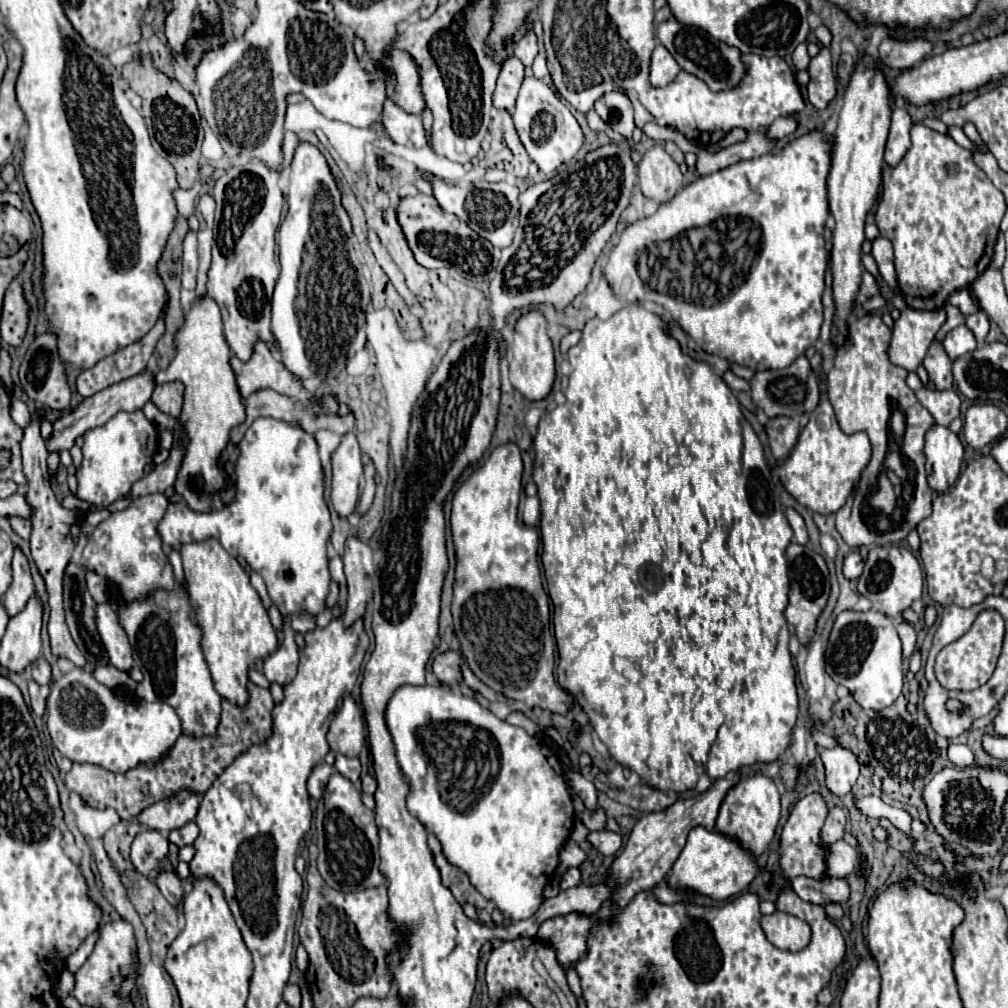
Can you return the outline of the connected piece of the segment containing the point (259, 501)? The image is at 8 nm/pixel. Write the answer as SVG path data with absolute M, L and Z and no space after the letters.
M259 417L239 443L235 499L223 509L207 513L193 511L187 503L169 503L157 533L163 545L175 551L185 543L215 537L225 551L233 557L243 557L265 579L269 597L283 617L317 617L325 609L331 585L327 567L331 519L323 491L323 469L315 437L303 431L301 425Z

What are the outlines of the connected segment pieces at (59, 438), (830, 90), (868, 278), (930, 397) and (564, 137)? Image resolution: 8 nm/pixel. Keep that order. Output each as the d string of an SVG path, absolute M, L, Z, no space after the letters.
M143 371L135 377L129 377L121 383L115 383L103 391L99 391L97 395L91 395L91 397L85 397L73 411L61 415L59 419L55 419L53 423L53 433L51 437L47 439L47 449L49 451L63 451L63 449L71 449L75 445L75 439L79 435L83 435L85 431L89 429L95 429L95 427L101 427L105 425L115 413L119 411L127 411L127 413L133 413L133 411L139 411L143 409L143 405L151 399L151 393L153 393L153 373L151 371Z
M821 47L819 55L809 63L809 83L807 83L809 103L817 109L825 109L827 103L835 97L835 73L831 63L831 53L827 47Z
M863 271L861 293L863 293L863 297L865 297L865 299L871 299L871 297L875 297L875 295L879 295L879 293L881 293L877 279L875 279L875 277L873 277L869 271Z
M921 389L917 391L919 402L923 403L935 421L943 427L947 427L955 417L959 417L961 399L955 391L931 391L931 389Z
M535 77L523 79L523 85L521 85L521 91L517 97L517 109L513 115L513 123L515 123L521 145L529 153L531 161L537 163L537 167L543 173L551 173L565 161L573 159L573 155L585 143L583 131L581 131L577 119L567 109L567 105L557 99L557 95L551 91L551 87L547 83L543 83L541 79L535 79Z

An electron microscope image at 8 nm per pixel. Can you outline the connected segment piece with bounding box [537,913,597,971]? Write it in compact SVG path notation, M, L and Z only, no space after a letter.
M569 913L541 923L537 937L543 939L557 953L559 965L567 971L587 955L589 931L597 925L593 915Z

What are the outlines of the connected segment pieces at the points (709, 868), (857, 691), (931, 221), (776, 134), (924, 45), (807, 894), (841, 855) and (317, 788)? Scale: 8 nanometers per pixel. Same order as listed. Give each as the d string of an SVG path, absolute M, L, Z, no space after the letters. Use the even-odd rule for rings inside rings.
M705 827L691 829L683 851L679 853L671 873L667 875L667 883L673 889L693 891L697 895L711 897L715 901L725 901L731 895L743 891L757 875L755 859L735 841L717 831L707 831Z
M843 611L837 615L829 645L827 645L827 673L839 685L845 685L855 701L873 711L881 711L901 695L903 689L903 659L901 641L893 621L879 611Z
M919 123L919 125L913 125L913 129L911 129L911 141L913 141L913 145L911 145L911 149L909 149L909 151L907 151L907 155L905 155L905 157L903 157L903 159L901 159L901 163L899 163L899 165L897 165L897 167L893 167L893 169L891 169L891 167L885 167L885 169L883 169L883 195L881 195L881 205L879 205L879 207L877 207L877 211L875 211L875 225L877 225L877 227L879 227L879 233L881 233L881 235L883 235L883 237L887 237L887 239L889 239L889 241L891 241L891 243L893 243L893 249L895 249L895 269L897 269L897 281L899 281L899 289L901 289L901 293L903 293L903 297L905 297L905 301L907 301L907 305L909 305L909 307L913 307L913 309L929 309L929 311L931 311L931 309L937 309L937 307L943 307L943 305L945 305L945 299L947 299L947 297L949 297L949 295L951 295L951 293L953 293L953 291L957 291L957 289L961 289L961 287L967 287L967 285L969 285L969 283L973 283L973 279L975 279L975 277L977 277L977 275L979 275L979 273L981 273L981 271L983 271L983 269L985 269L985 267L987 267L987 265L989 265L989 261L991 261L991 257L993 257L993 243L995 243L995 239L997 239L997 235L999 235L999 223L1001 223L1001 219L1003 219L1003 213L1005 213L1005 211L1007 211L1007 207L1005 207L1005 199L1001 199L1001 191L997 191L997 189L995 189L995 187L993 187L993 183L989 183L989 177L987 177L987 175L985 175L985 173L983 173L983 171L981 171L981 169L979 169L979 167L977 167L977 165L975 165L975 161L973 161L973 155L971 155L971 153L969 153L969 151L967 151L967 149L963 149L963 147L959 147L959 145L957 145L957 143L955 143L955 141L953 141L953 139L951 139L951 137L949 137L949 135L941 135L941 133L937 133L937 131L933 131L933 129L929 129L929 127L925 127L925 125L921 125L921 123ZM985 245L987 245L987 265L977 265L977 263L979 263L979 259L981 259L981 257L983 257L983 253L985 253Z
M777 119L769 129L767 129L767 137L769 139L781 139L781 137L785 137L785 135L789 135L789 133L793 133L797 129L797 123L795 123L795 119Z
M887 37L879 45L879 61L889 69L911 69L931 53L931 47L933 45L925 39L913 39L903 43Z
M797 877L791 881L791 887L795 889L795 893L809 901L809 903L817 903L817 905L827 905L833 901L845 903L849 899L849 885L845 879L823 879L823 881L815 881L815 879L807 879L807 877Z
M841 839L829 847L827 875L829 877L847 877L854 871L857 862L856 849Z
M321 763L321 765L317 765L313 769L313 773L311 773L309 781L307 781L307 791L315 801L319 801L323 797L323 791L327 787L327 781L329 781L331 773L333 773L333 767L329 767L327 763Z

